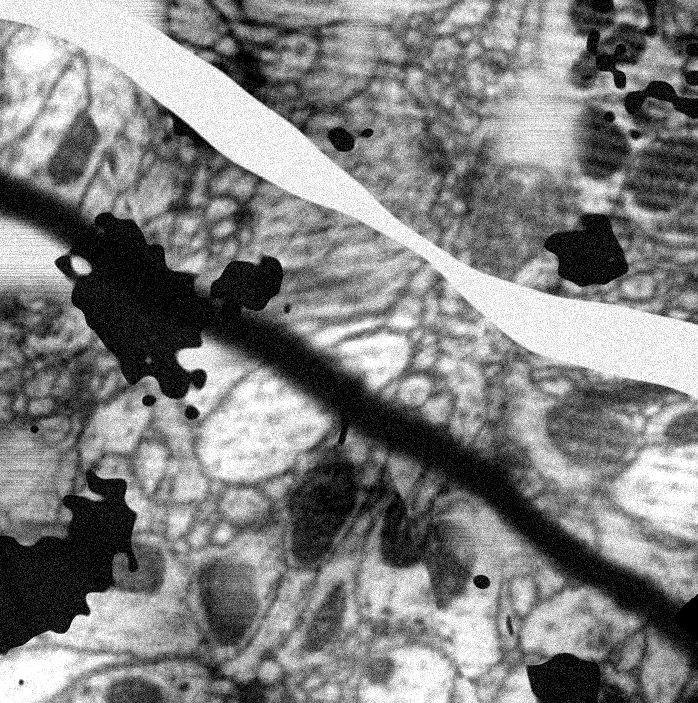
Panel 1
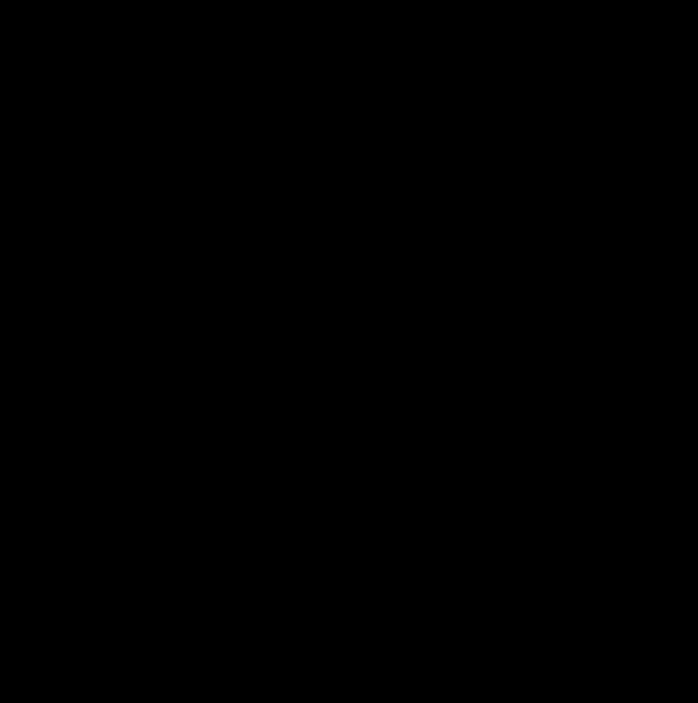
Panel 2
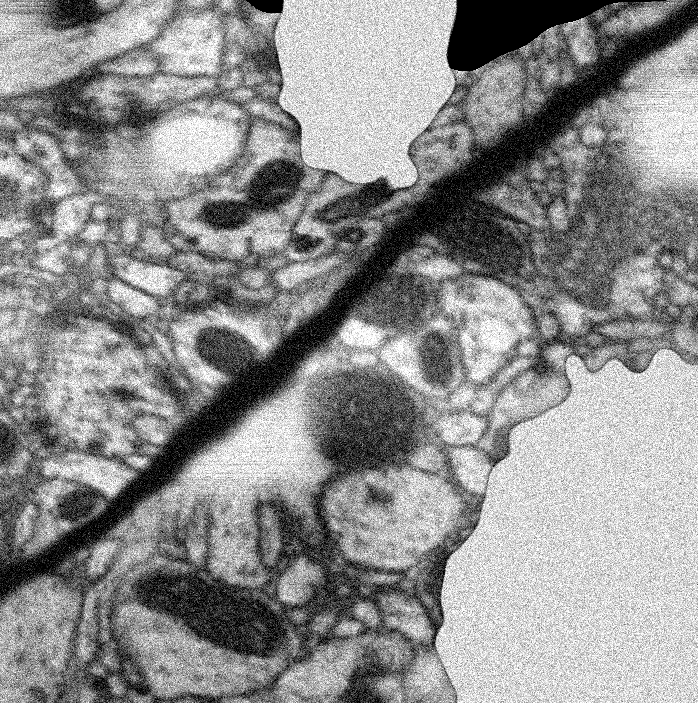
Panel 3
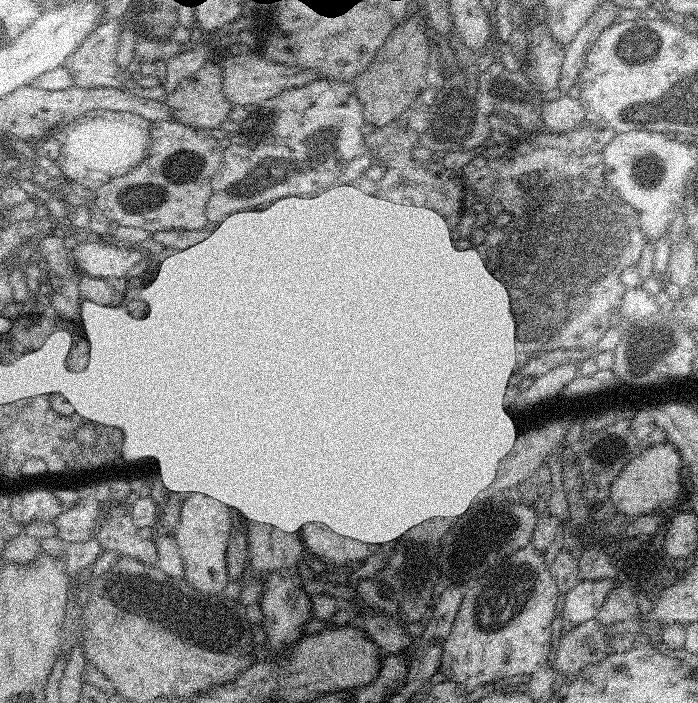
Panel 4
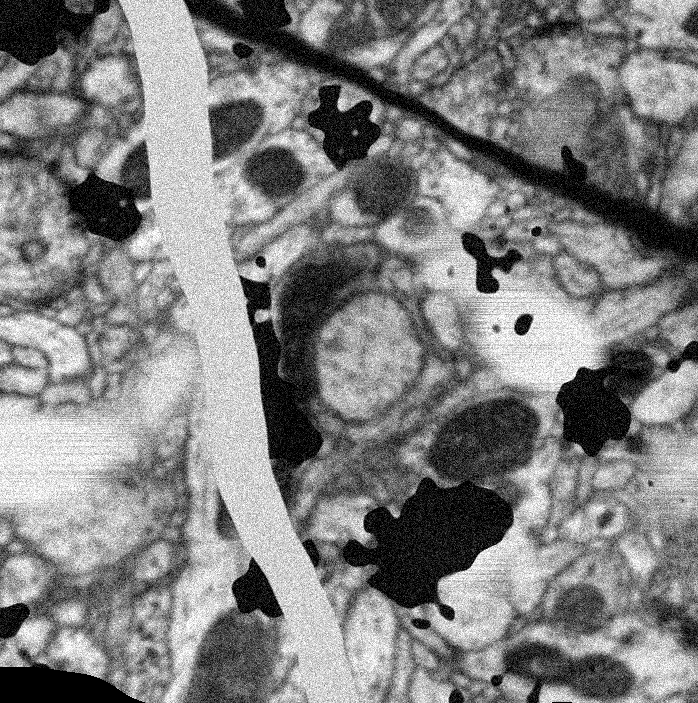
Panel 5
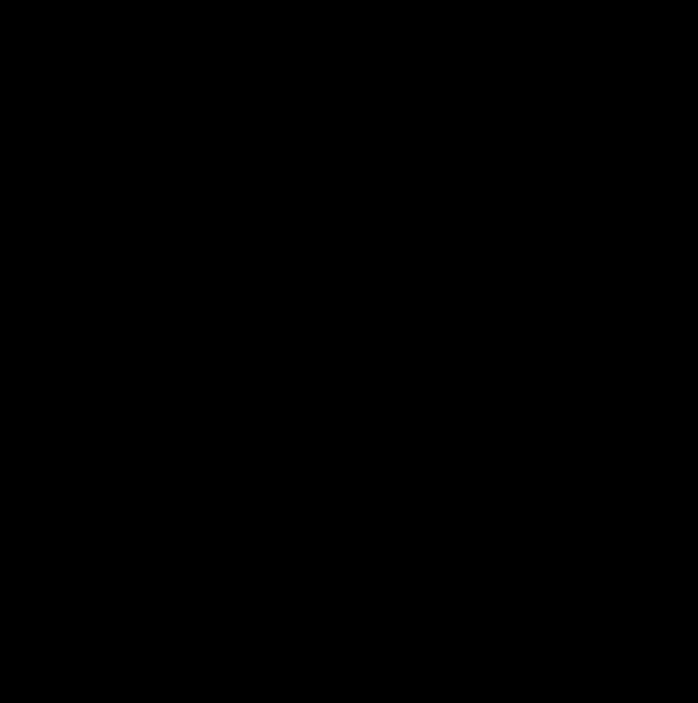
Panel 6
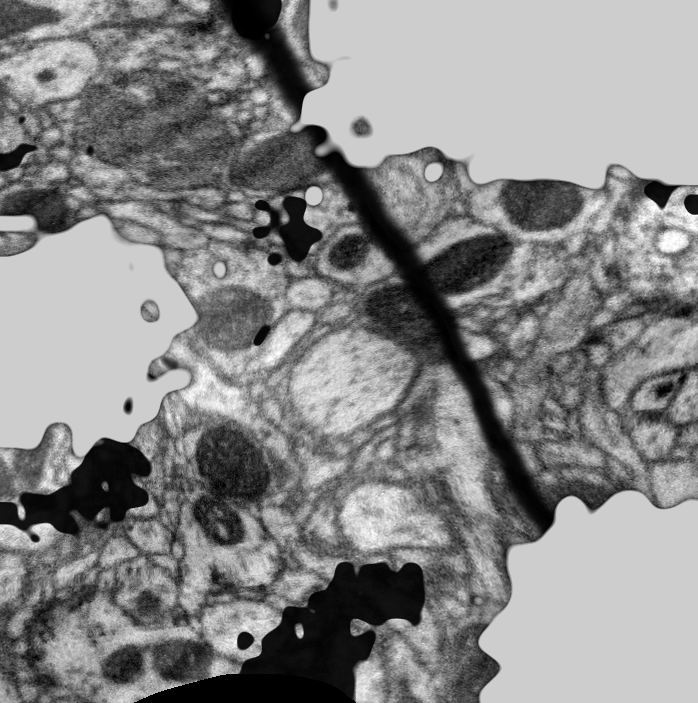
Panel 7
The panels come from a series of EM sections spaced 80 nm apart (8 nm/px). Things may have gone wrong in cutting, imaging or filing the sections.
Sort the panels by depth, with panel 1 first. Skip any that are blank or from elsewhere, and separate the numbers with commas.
1, 3, 4, 7, 5

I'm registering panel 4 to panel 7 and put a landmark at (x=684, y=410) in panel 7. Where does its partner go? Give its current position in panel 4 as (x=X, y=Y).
(x=41, y=501)

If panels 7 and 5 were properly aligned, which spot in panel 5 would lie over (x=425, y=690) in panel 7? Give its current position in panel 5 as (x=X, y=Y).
(x=284, y=683)

